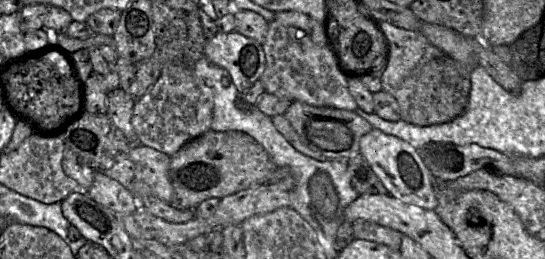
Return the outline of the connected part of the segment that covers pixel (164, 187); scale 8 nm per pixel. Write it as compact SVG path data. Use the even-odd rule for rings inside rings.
M141 144L137 148L131 148L128 155L135 167L135 174L129 190L137 198L140 207L140 199L156 197L164 202L171 203L173 187L169 180L170 157L150 147Z

